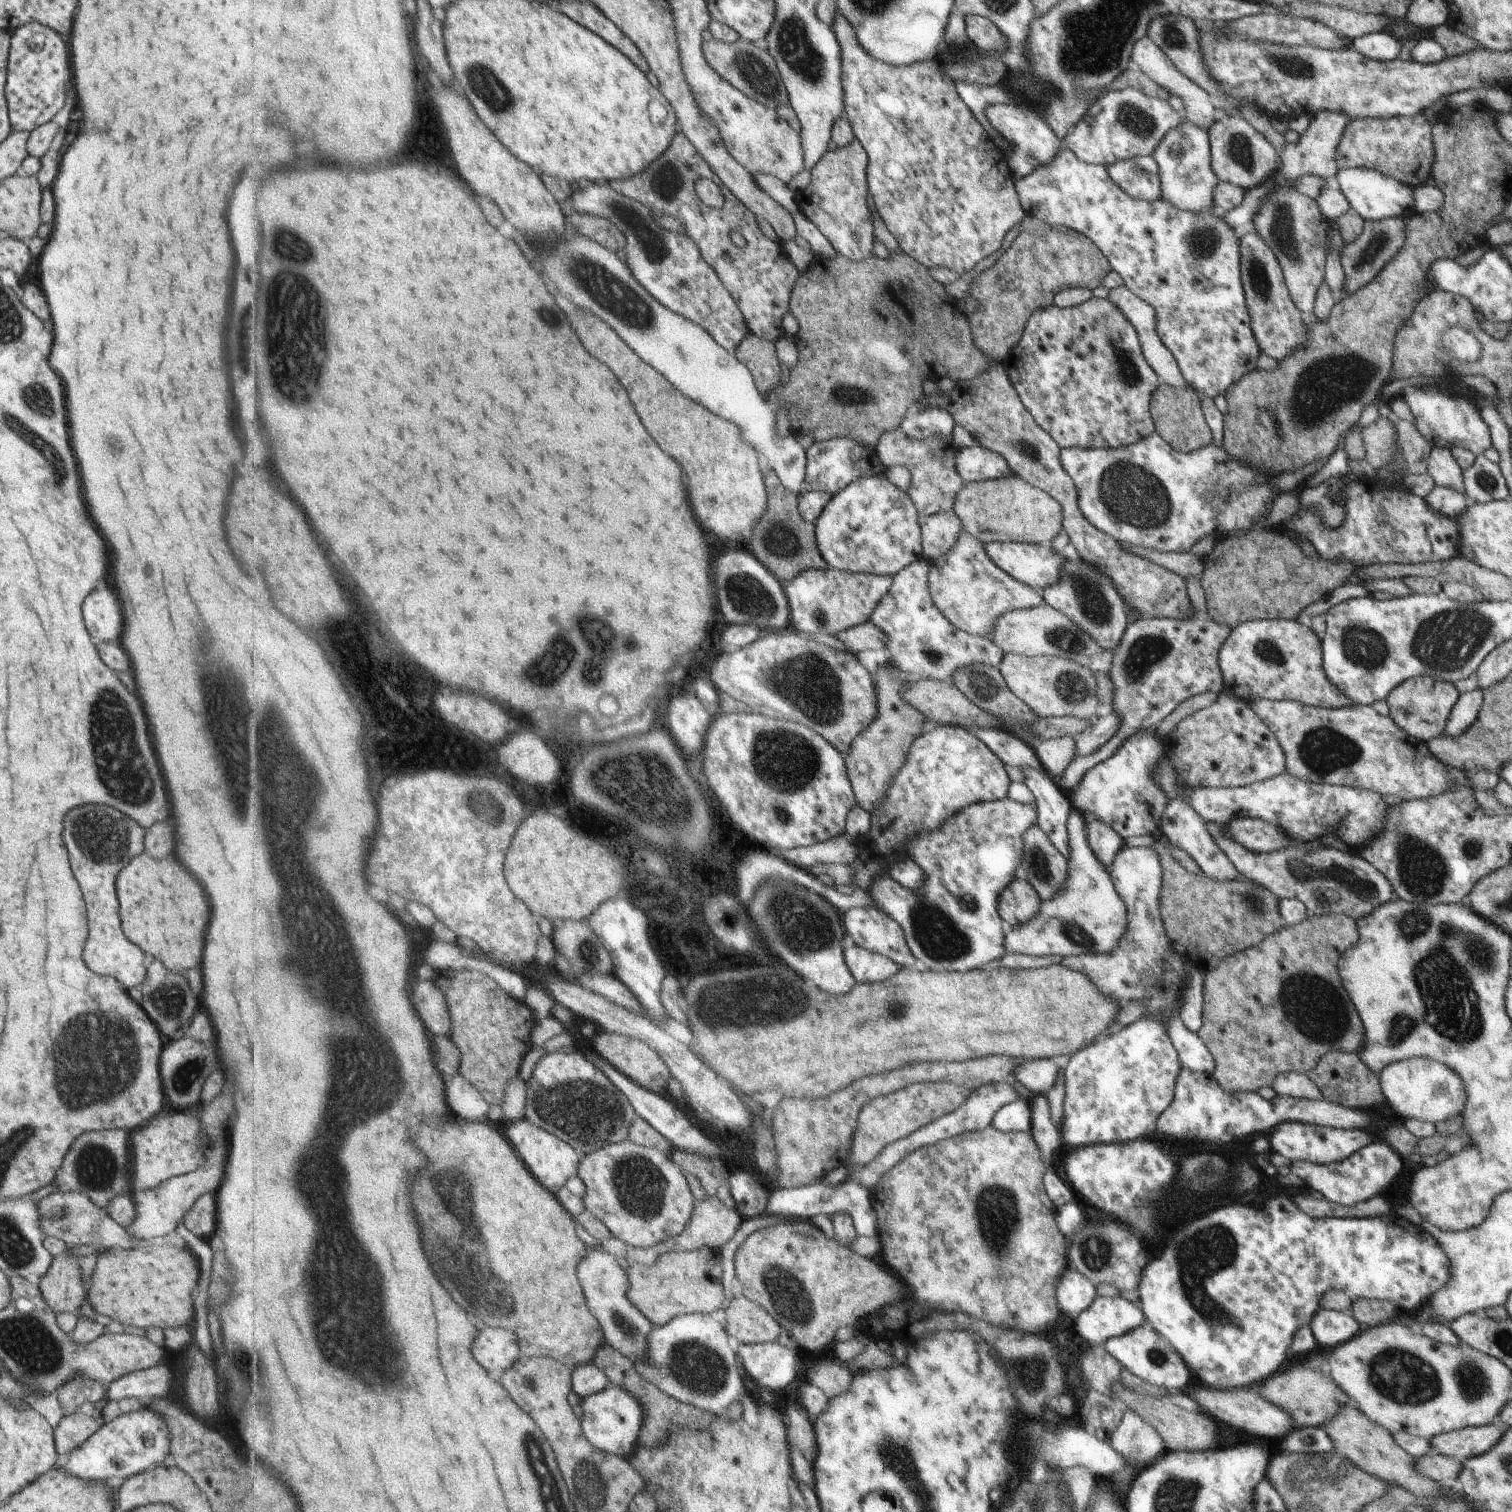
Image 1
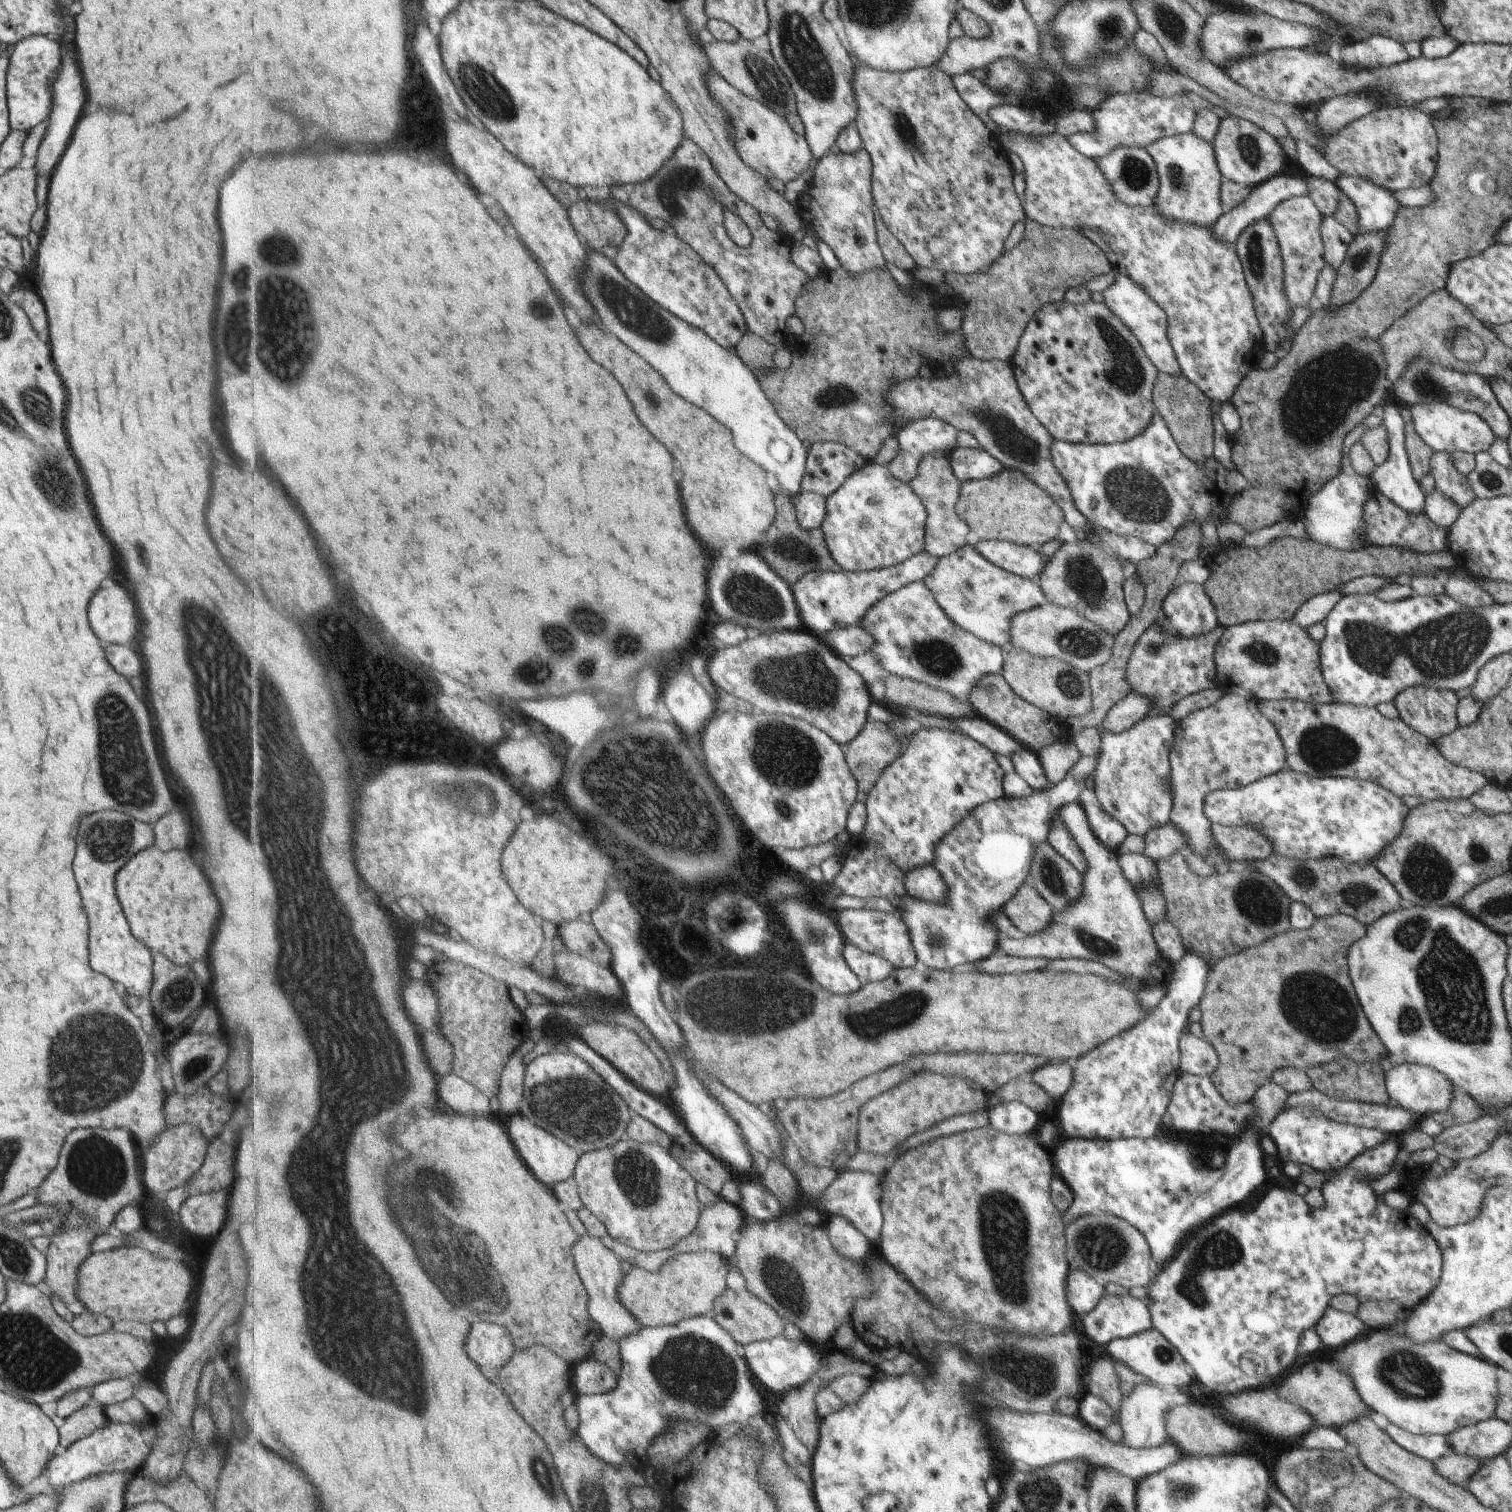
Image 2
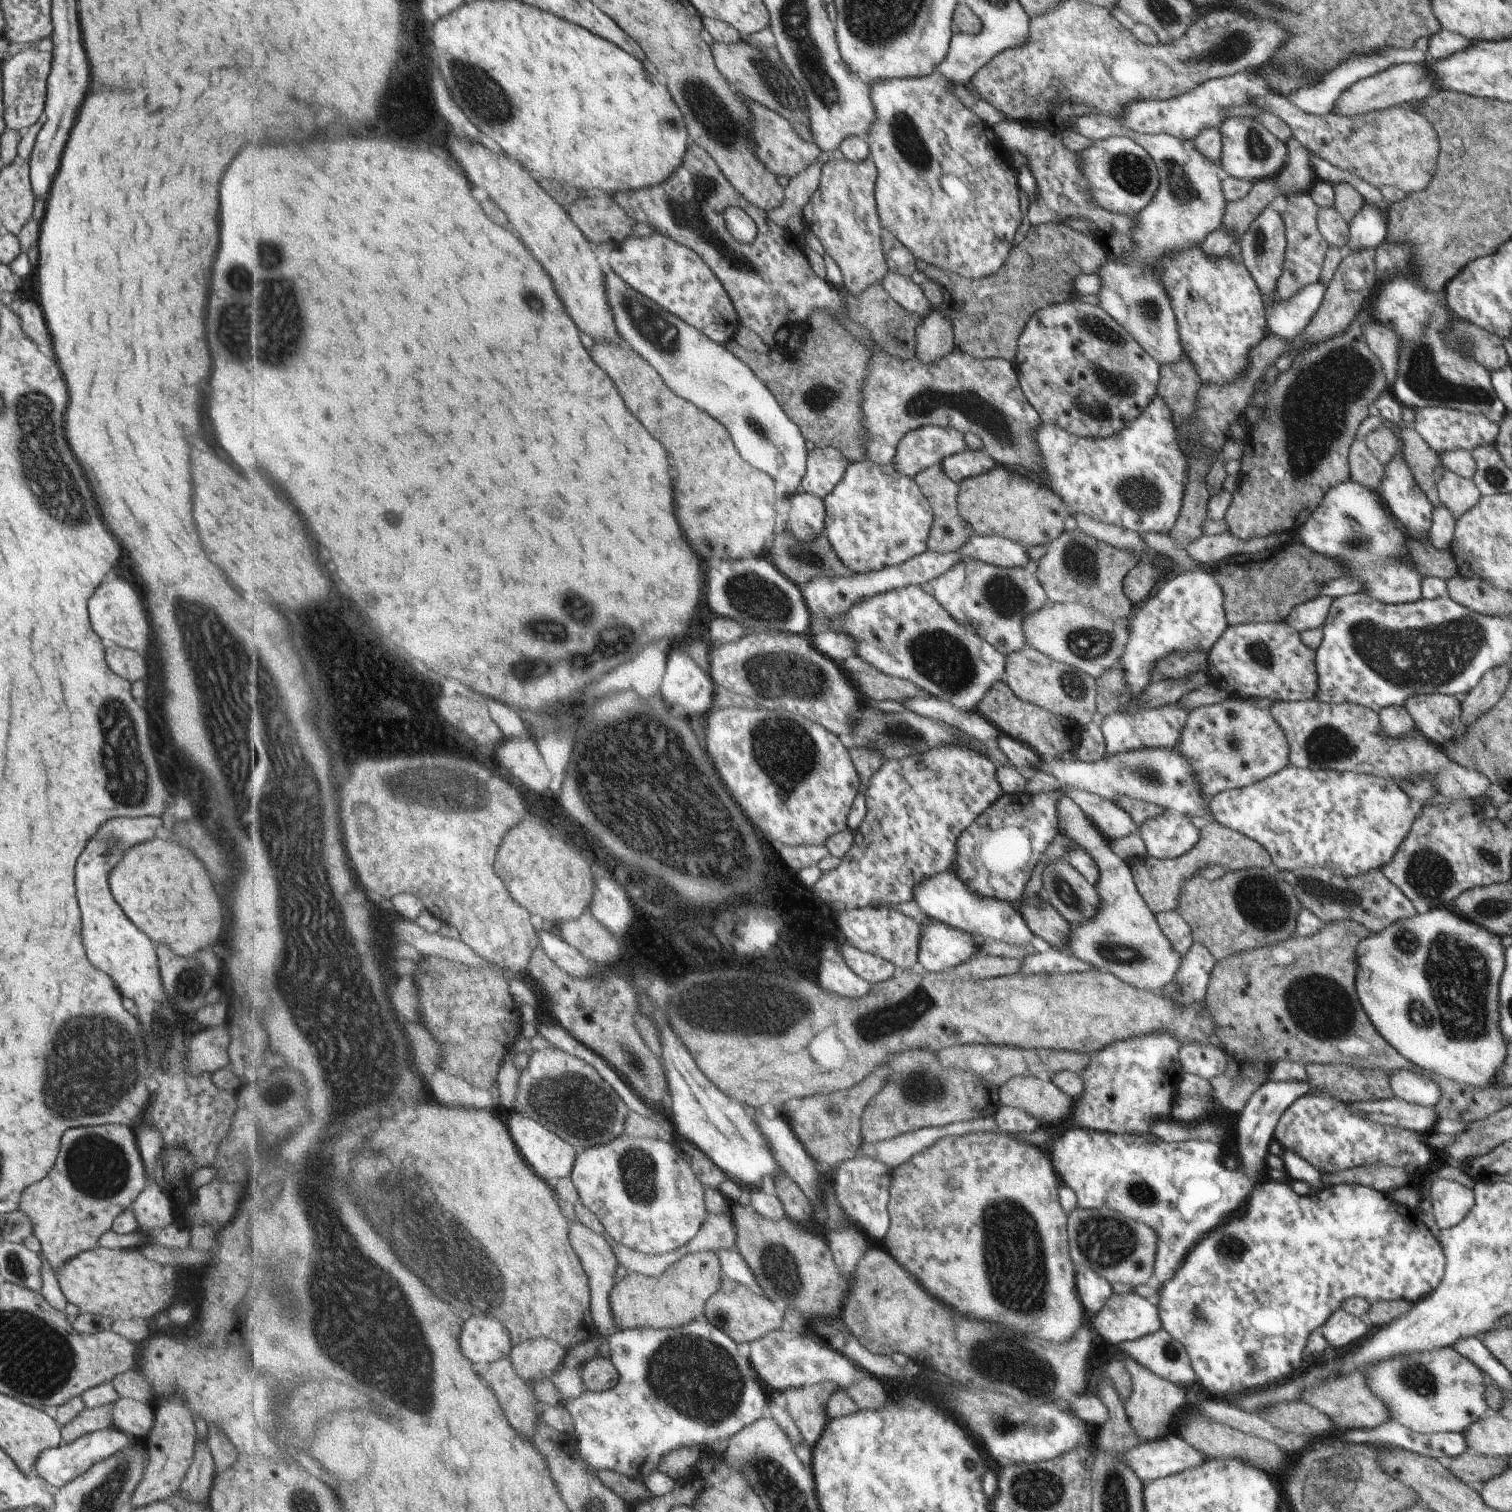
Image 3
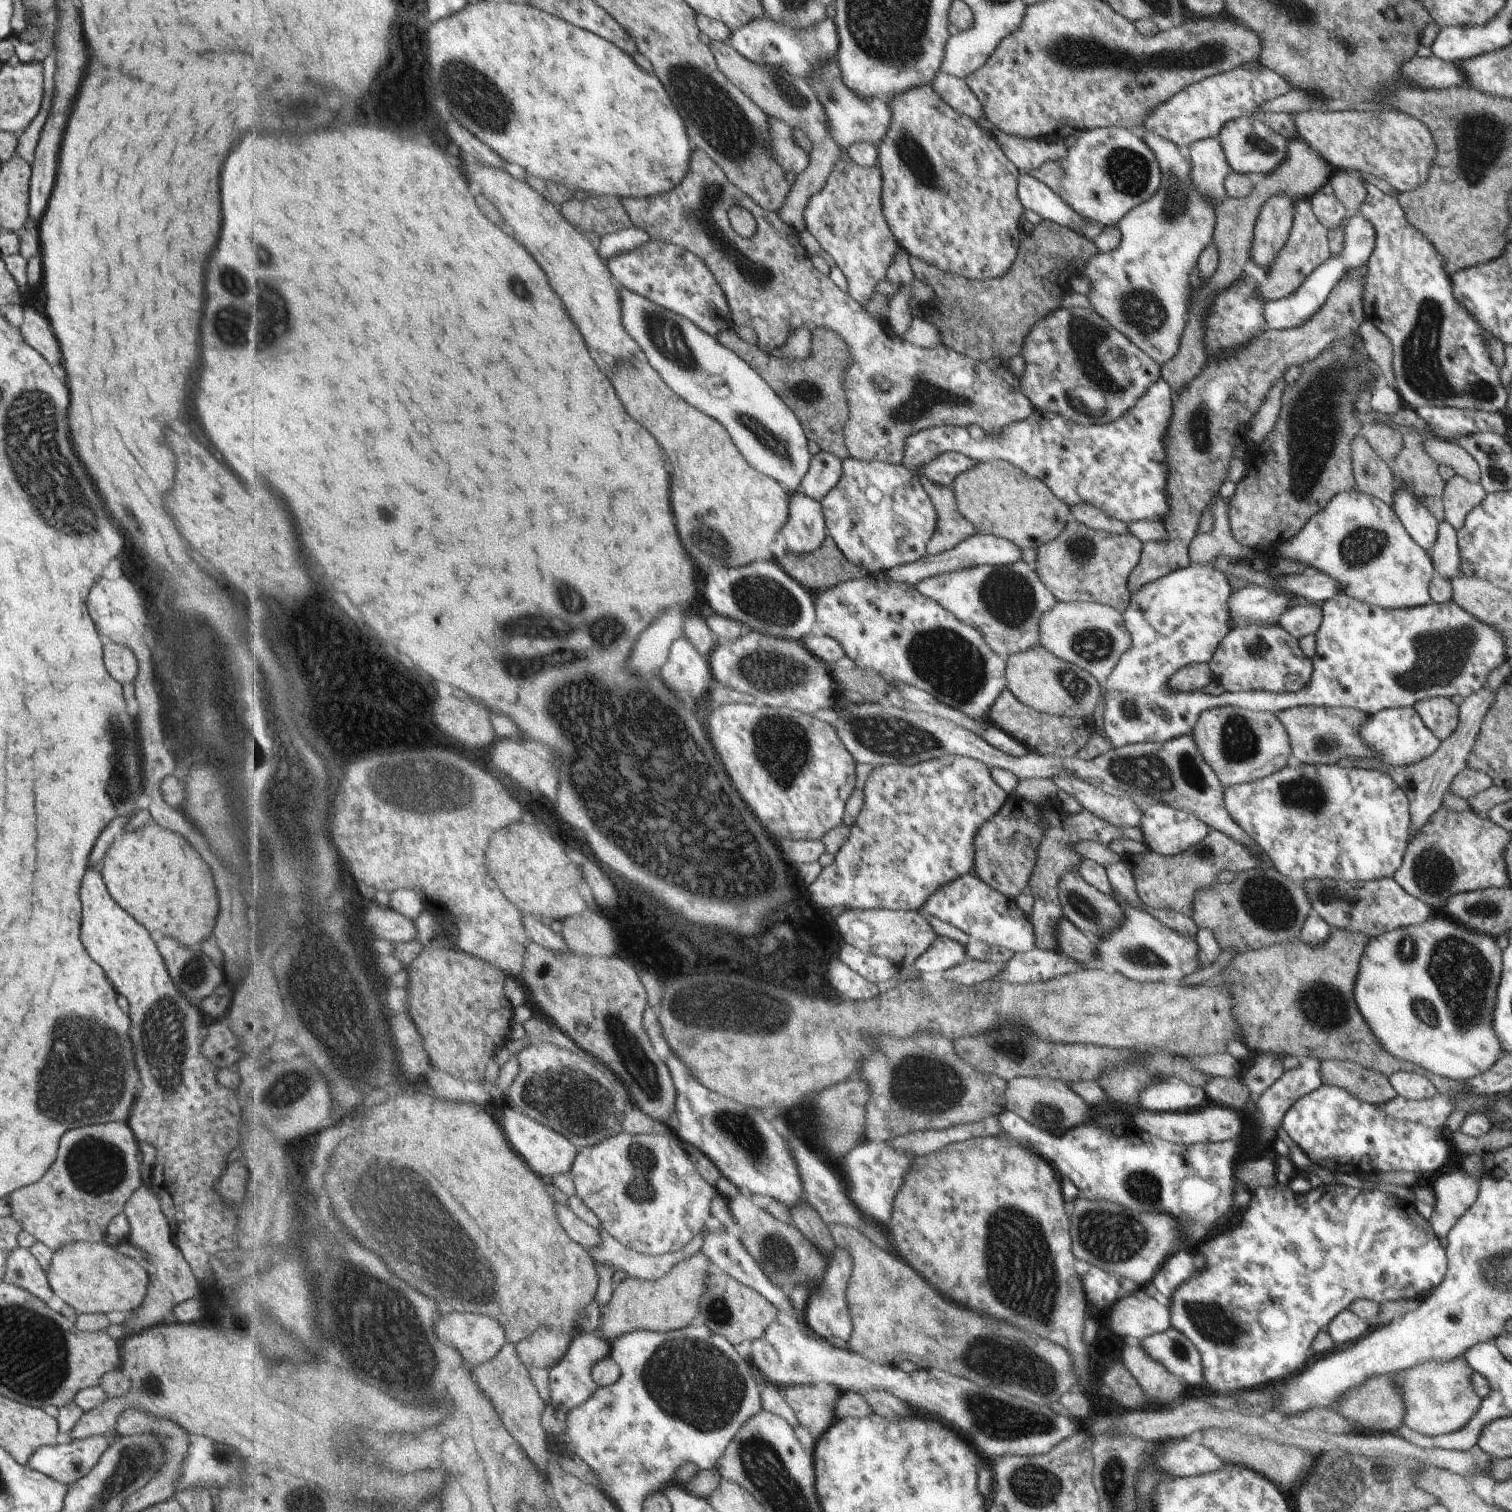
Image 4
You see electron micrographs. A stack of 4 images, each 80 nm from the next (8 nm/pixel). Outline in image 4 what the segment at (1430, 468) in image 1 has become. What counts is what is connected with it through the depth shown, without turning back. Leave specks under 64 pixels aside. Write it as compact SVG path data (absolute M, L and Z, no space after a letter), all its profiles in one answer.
M1454 475L1444 482L1440 496L1443 519L1447 519L1451 530L1461 528L1465 515L1483 500L1485 492L1482 486L1472 483L1462 476Z

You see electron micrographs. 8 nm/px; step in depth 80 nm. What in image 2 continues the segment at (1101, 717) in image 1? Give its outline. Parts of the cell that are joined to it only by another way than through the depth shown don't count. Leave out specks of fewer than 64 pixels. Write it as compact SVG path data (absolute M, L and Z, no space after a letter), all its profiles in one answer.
M1127 693L1120 701L1117 701L1103 717L1100 724L1095 727L1098 735L1105 733L1119 734L1131 728L1139 719L1142 719L1148 708L1152 705L1152 699Z

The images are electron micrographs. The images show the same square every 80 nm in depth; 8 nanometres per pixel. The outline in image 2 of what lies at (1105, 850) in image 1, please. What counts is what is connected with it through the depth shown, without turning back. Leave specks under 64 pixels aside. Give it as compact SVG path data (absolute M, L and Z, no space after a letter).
M1083 794L1079 803L1085 810L1088 825L1091 827L1092 833L1100 841L1101 846L1104 846L1107 850L1117 852L1124 838L1128 836L1122 824L1111 818L1106 812L1103 812L1093 796Z

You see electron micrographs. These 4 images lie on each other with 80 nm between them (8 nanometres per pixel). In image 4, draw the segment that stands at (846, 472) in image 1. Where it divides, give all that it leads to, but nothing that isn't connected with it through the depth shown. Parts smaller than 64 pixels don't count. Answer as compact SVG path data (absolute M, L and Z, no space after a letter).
M819 451L812 457L808 476L804 478L802 491L805 495L822 501L841 480L844 462L829 451Z

